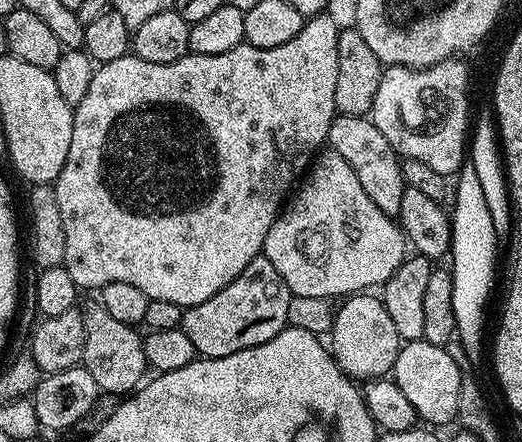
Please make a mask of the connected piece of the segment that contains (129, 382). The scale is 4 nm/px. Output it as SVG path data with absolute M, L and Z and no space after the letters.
M94 306L91 312L85 313L84 354L81 367L96 378L96 386L103 392L111 392L114 398L122 398L133 393L143 383L148 372L144 358L143 337L138 336L139 329L133 324L120 322L100 306Z

